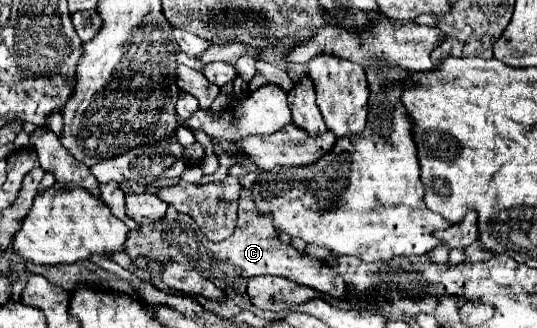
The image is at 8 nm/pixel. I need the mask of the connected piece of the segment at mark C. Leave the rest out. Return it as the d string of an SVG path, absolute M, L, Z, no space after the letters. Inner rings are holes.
M243 188L241 196L239 196L239 222L231 236L231 242L215 244L211 240L205 240L205 236L201 236L197 224L193 224L193 220L189 220L189 216L177 214L175 208L167 208L165 220L159 220L157 224L149 224L149 228L141 226L139 232L129 232L127 254L131 256L133 264L137 264L137 262L185 264L185 266L197 270L203 278L211 280L219 290L223 290L227 300L237 300L237 296L239 296L241 304L249 302L247 294L245 294L247 282L255 276L265 276L265 274L287 278L299 286L313 288L315 292L329 294L337 300L345 300L345 296L347 296L345 282L339 276L339 272L329 268L325 262L313 260L313 258L305 256L303 252L295 250L293 246L281 242L279 234L275 232L271 216L257 212L253 196L247 188Z

